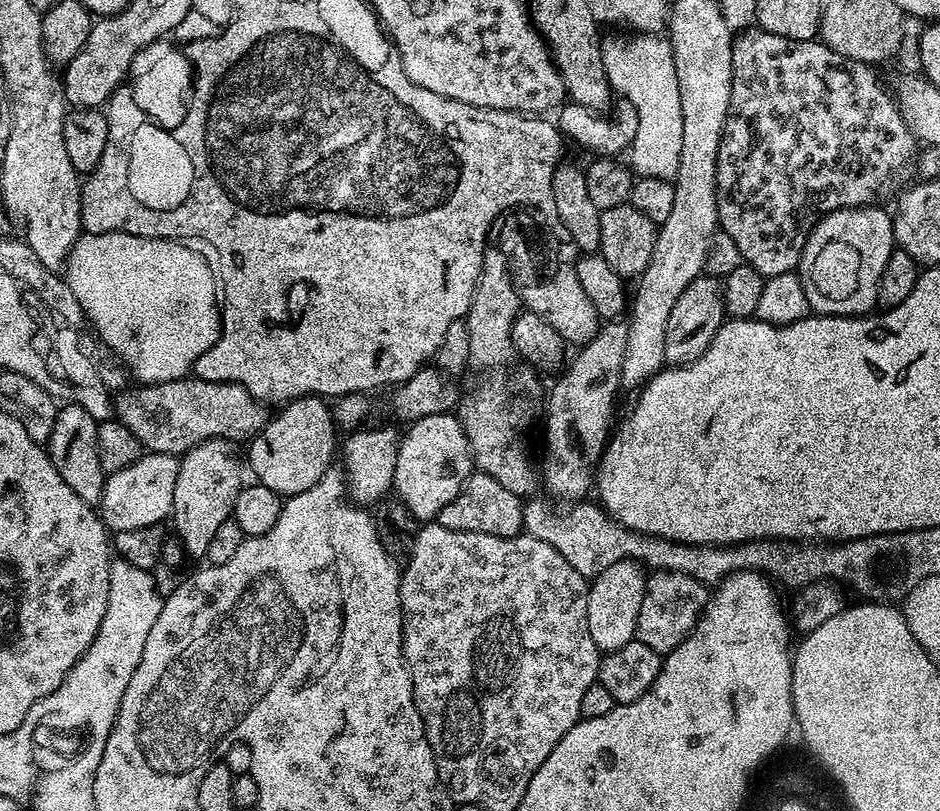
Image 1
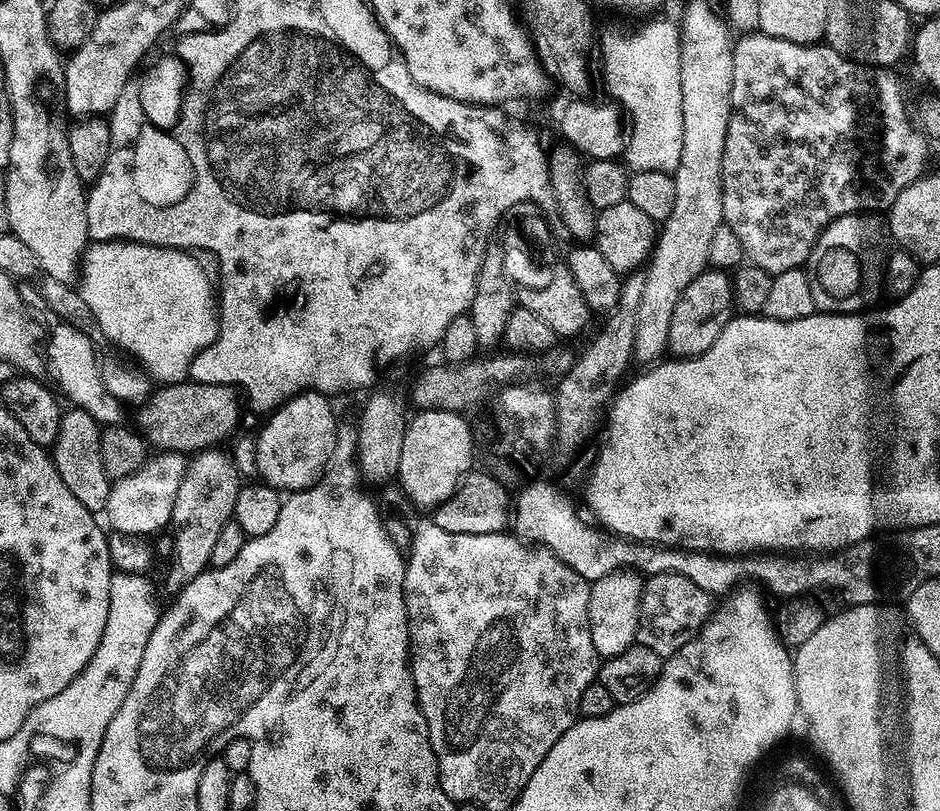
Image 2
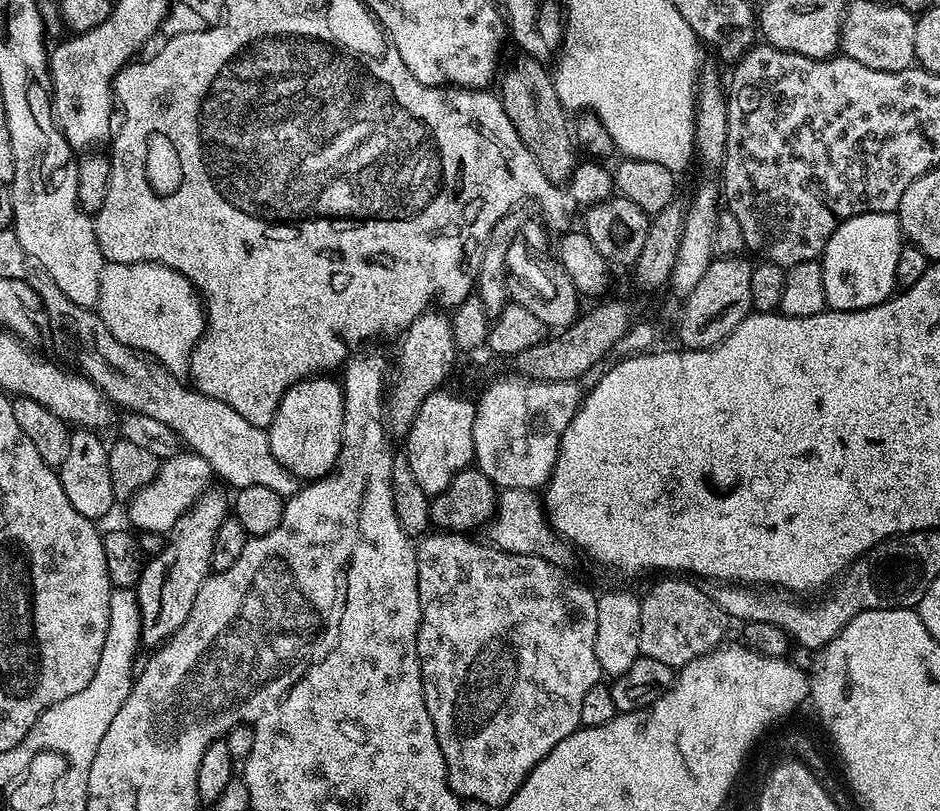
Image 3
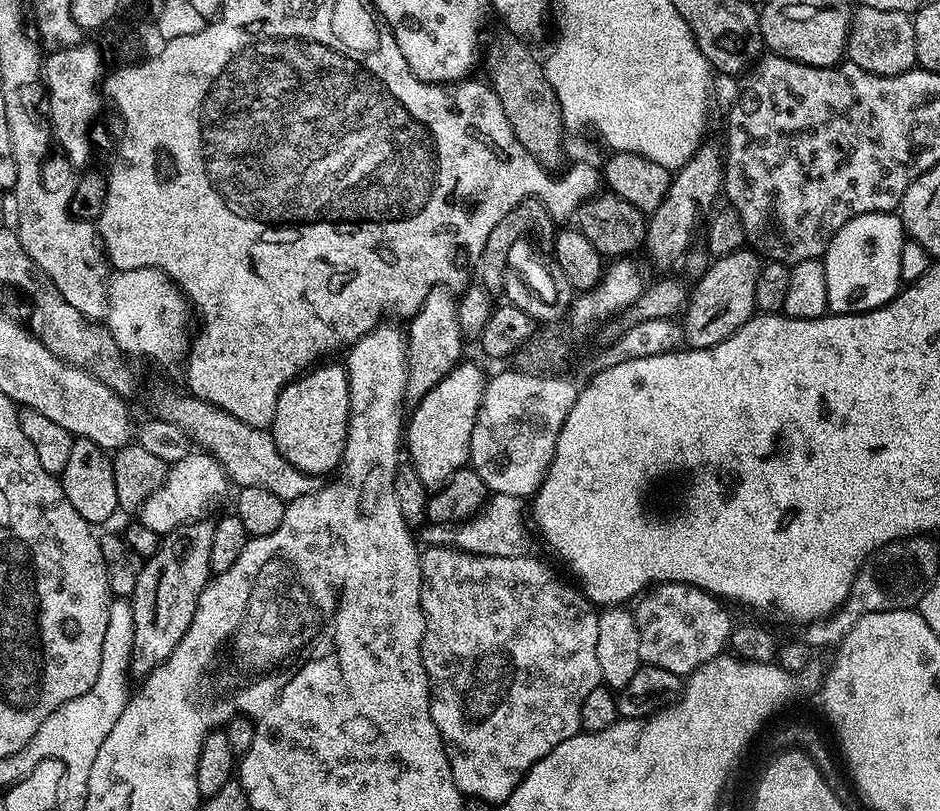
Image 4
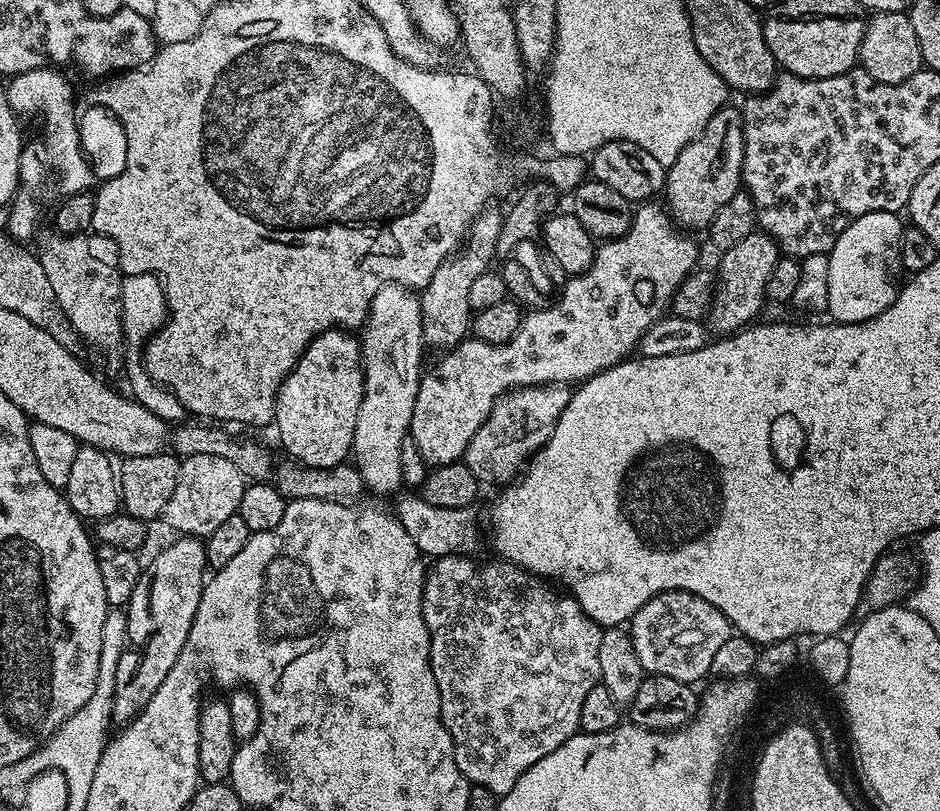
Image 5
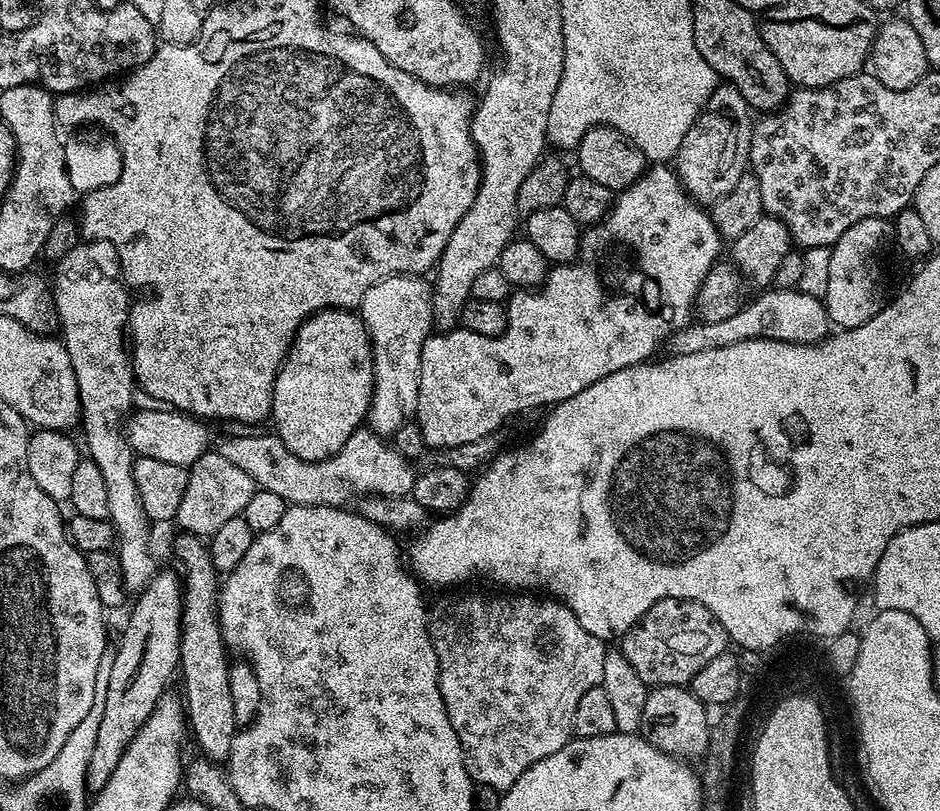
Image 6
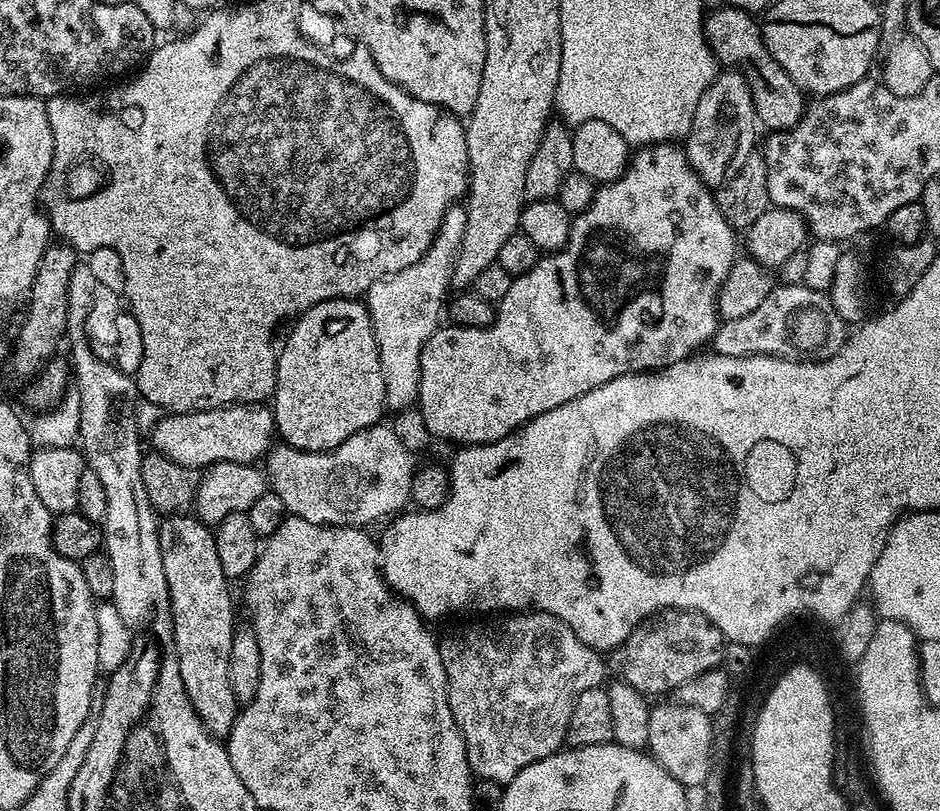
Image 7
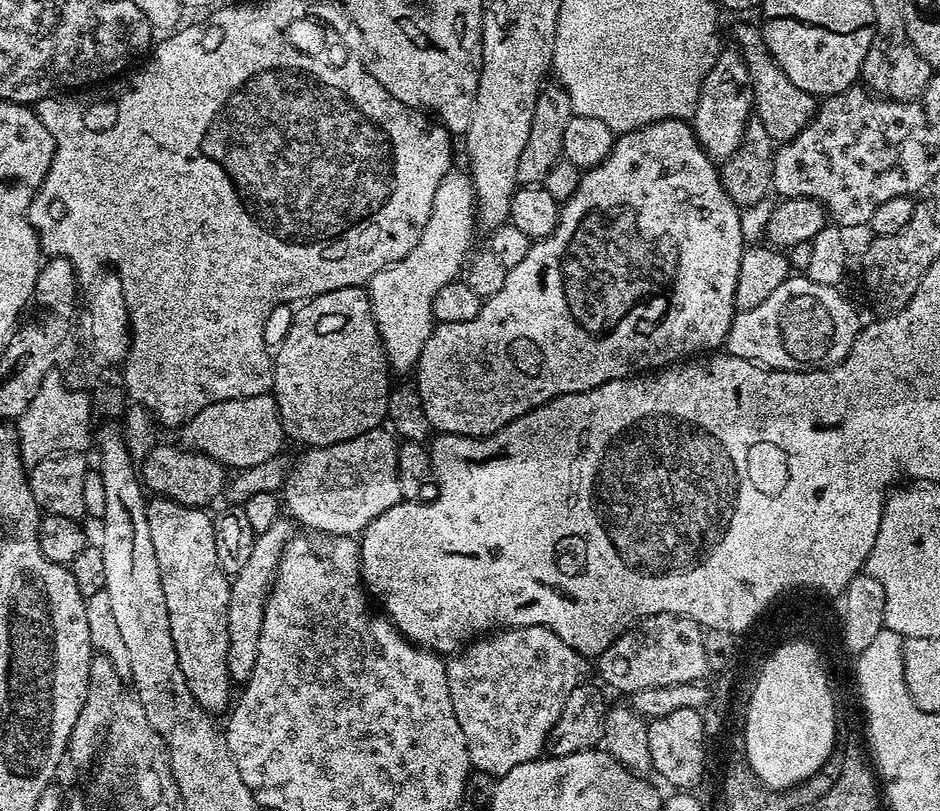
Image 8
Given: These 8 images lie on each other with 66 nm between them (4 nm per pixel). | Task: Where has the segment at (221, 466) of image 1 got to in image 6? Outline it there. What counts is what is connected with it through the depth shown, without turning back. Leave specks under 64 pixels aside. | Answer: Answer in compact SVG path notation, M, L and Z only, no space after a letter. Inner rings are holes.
M157 571L148 587L140 589L135 597L136 605L128 616L128 625L120 636L120 645L111 653L110 682L106 686L106 706L102 706L102 722L98 722L98 738L90 753L90 766L86 770L86 788L95 794L106 786L114 766L126 746L142 730L146 718L158 706L160 699L169 691L172 675L180 666L180 630L184 613L184 589L179 575Z

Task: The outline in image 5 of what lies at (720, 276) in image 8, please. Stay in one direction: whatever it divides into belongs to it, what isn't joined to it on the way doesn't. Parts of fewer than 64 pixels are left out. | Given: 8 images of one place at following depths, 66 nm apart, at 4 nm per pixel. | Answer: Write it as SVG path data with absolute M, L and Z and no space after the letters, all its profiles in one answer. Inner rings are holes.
M644 202L633 211L632 224L628 228L625 236L620 236L617 240L603 241L597 247L594 254L594 262L590 266L590 270L586 270L583 276L570 276L563 282L564 293L557 298L556 304L541 306L535 310L529 311L527 315L521 319L518 328L518 334L514 334L514 338L510 338L510 342L505 344L487 344L475 338L466 338L461 344L456 344L443 353L444 356L432 369L425 371L420 378L418 386L418 394L414 402L414 414L412 415L412 426L410 429L410 439L416 443L418 450L422 454L425 464L429 466L439 466L442 464L455 464L463 457L464 451L470 444L471 438L477 433L478 428L486 422L487 416L491 413L496 401L505 393L509 393L515 389L534 388L540 385L565 385L576 386L581 382L589 380L592 376L605 372L608 368L614 367L621 360L627 360L639 349L640 339L646 334L646 330L650 330L650 326L660 319L662 314L667 313L672 306L674 294L682 286L682 282L691 276L696 264L696 244L691 240L687 231L681 230L676 221L672 219L667 207L660 202Z

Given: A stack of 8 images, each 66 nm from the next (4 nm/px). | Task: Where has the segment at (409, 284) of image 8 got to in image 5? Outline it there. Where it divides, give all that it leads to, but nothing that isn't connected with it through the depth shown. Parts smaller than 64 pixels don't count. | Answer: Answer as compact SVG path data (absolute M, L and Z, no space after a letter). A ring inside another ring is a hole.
M388 284L384 288L378 290L378 294L374 294L374 302L368 311L367 321L362 329L360 341L360 359L364 361L364 393L362 394L362 406L358 410L358 426L354 426L354 465L360 472L361 478L364 480L365 489L369 493L372 492L396 492L399 493L402 488L400 478L400 455L402 454L402 442L409 439L410 429L412 426L412 415L414 414L414 402L418 394L418 386L422 375L422 367L420 368L420 355L426 352L424 343L424 335L422 334L422 310L420 309L420 297L411 288L404 288L401 284Z

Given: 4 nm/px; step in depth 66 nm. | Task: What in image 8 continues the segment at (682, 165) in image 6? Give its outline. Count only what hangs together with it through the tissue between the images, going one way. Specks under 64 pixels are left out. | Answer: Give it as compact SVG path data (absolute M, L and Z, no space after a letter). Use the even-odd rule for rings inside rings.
M740 60L737 61L730 63L725 68L712 92L710 90L701 95L699 106L692 117L693 132L696 133L700 144L706 149L709 156L717 162L727 161L740 151L747 137L748 122L754 114L753 78L747 64Z

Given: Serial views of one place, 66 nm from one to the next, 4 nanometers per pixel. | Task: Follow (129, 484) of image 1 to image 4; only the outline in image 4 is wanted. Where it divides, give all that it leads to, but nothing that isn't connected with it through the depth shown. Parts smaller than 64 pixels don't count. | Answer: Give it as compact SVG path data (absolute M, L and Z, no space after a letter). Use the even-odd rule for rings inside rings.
M194 450L181 462L169 467L168 481L144 504L138 520L159 536L168 535L184 524L199 523L207 519L207 515L217 504L223 502L228 486L230 487L230 479L223 465L211 454Z

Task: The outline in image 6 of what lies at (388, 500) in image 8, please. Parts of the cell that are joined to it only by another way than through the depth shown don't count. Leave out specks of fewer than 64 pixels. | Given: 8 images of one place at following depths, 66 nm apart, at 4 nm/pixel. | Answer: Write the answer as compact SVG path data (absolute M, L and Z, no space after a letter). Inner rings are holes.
M361 427L350 438L346 446L325 460L316 464L298 458L286 450L282 438L269 436L232 436L218 445L223 458L234 462L243 473L248 474L257 489L265 488L270 494L278 494L290 506L313 504L327 508L343 508L359 496L407 496L411 493L418 472L413 465L396 451L387 439L381 438L371 428Z

